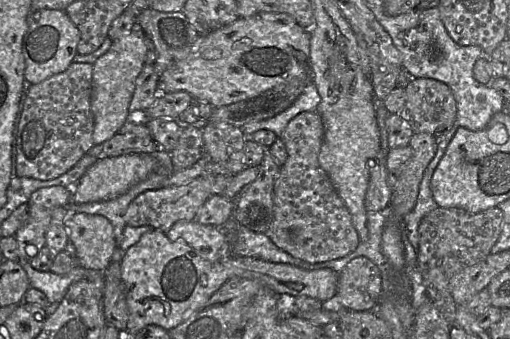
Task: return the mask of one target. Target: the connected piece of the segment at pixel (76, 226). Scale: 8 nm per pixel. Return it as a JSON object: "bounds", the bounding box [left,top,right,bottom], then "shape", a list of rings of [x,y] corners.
{"bounds":[65,213,115,272],"shape":[[[70,213],[65,219],[69,242],[75,247],[77,265],[104,272],[115,249],[113,227],[103,216]]]}

